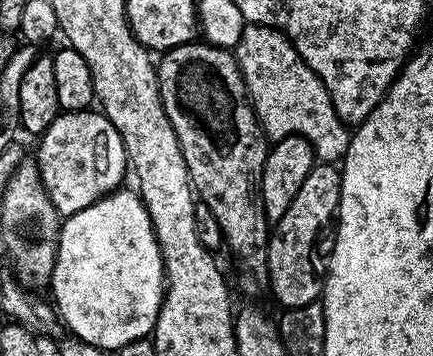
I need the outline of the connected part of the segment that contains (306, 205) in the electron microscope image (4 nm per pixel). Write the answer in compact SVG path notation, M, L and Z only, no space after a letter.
M317 163L305 175L305 183L293 195L289 211L274 222L267 239L267 279L269 289L275 292L283 309L305 307L319 301L323 292L324 274L321 265L315 262L315 244L319 241L319 232L332 224L339 207L342 172L334 164Z

